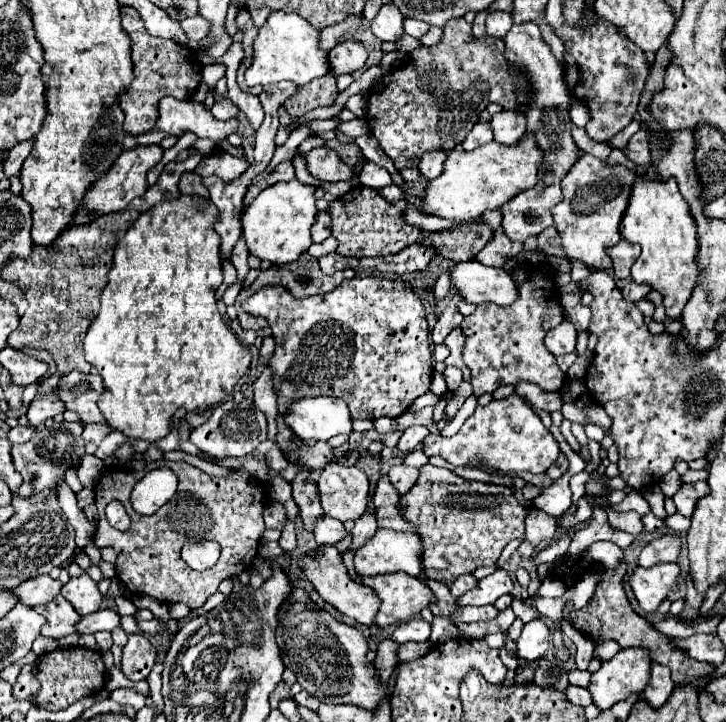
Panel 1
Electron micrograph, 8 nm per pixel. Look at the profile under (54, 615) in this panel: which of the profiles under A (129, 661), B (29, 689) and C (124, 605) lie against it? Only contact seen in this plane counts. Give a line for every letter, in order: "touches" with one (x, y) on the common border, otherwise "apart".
A: apart
B: apart
C: apart

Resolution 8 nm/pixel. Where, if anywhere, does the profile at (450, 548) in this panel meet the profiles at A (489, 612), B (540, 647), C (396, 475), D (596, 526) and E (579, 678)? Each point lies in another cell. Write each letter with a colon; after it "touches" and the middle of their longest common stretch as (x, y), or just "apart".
A: apart
B: apart
C: touches (413, 483)
D: apart
E: apart

